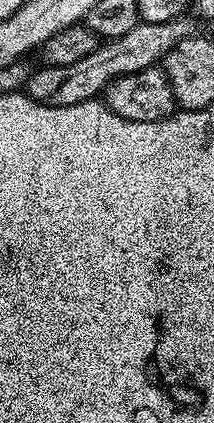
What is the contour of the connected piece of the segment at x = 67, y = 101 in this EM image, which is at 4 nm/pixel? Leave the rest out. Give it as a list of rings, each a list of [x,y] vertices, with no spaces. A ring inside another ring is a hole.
[[[190,16],[173,18],[164,24],[140,20],[136,28],[132,28],[132,32],[124,32],[124,36],[103,41],[82,60],[59,66],[39,65],[39,70],[37,67],[27,80],[24,93],[45,106],[75,106],[81,102],[95,101],[112,80],[128,76],[132,72],[140,72],[149,66],[158,66],[162,57],[176,44],[180,44],[180,40],[189,38],[195,33],[194,25],[195,19]]]

